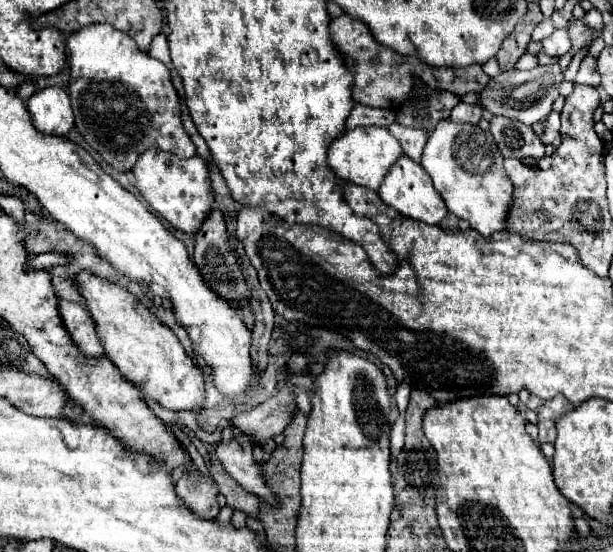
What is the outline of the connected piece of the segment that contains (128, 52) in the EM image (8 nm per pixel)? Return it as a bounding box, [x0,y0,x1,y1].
[66,24,196,170]

